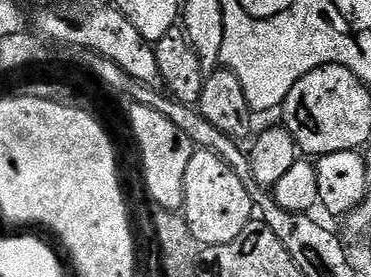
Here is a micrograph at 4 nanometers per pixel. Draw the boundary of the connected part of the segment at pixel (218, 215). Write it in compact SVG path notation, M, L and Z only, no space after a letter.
M194 150L191 161L187 161L187 173L183 177L185 206L183 214L197 242L205 247L227 245L243 233L243 229L254 218L255 206L247 189L229 168L223 158L215 152Z

